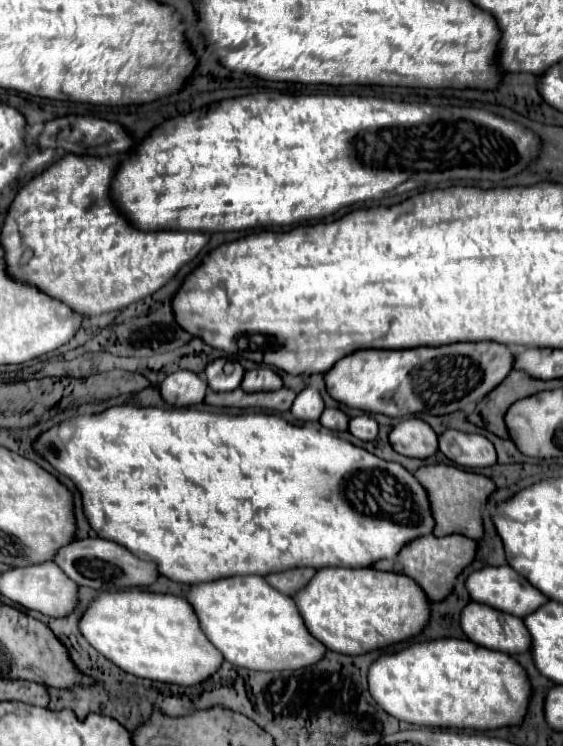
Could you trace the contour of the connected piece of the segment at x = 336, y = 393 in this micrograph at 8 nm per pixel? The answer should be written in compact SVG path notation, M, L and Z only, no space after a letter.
M460 342L460 344L448 344L448 346L422 346L412 350L358 350L350 356L344 356L334 368L324 374L326 392L350 406L364 412L380 412L390 418L402 418L412 416L420 412L428 414L450 414L454 410L468 410L472 404L478 404L492 388L496 388L512 370L514 356L512 352L498 342Z

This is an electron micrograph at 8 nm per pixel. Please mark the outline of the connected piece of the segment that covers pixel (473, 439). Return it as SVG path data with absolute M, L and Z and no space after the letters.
M446 430L440 436L440 452L466 468L488 468L496 464L496 450L482 434Z

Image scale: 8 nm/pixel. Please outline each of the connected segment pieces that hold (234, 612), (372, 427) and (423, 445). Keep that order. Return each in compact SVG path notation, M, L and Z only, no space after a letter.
M232 576L196 584L186 594L186 600L194 606L210 642L234 666L264 672L298 670L318 664L326 654L326 646L308 632L296 602L276 588L270 588L262 576Z
M362 414L362 416L356 416L350 420L350 428L348 428L356 438L368 442L368 440L374 440L378 436L378 424L372 416L368 414Z
M408 418L392 428L390 444L402 456L424 460L438 450L438 434L424 420Z

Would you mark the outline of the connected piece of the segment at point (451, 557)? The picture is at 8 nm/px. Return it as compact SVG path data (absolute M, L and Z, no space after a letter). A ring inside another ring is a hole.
M422 536L416 538L414 542L410 542L408 546L402 548L402 552L394 558L394 560L380 560L374 564L376 570L390 570L390 572L398 572L398 574L406 574L410 578L414 578L424 592L428 594L428 598L432 602L442 602L444 598L448 598L454 590L456 578L462 574L462 570L474 562L476 558L476 540L466 538L466 536L444 536L444 538L436 538L436 536ZM436 576L438 576L438 584L436 584Z

